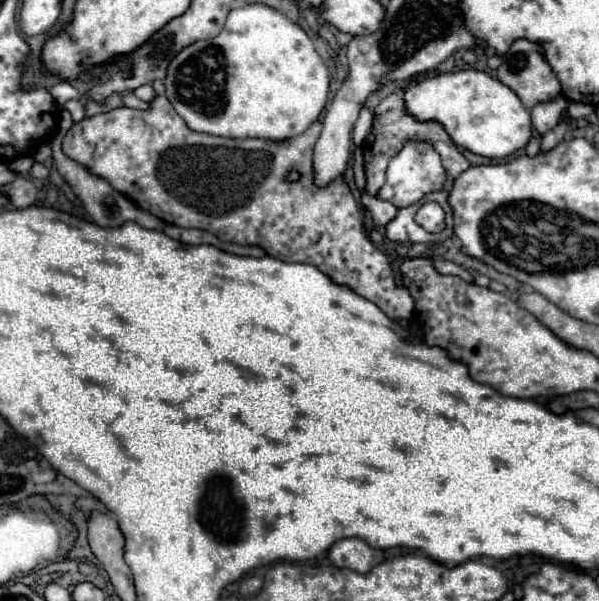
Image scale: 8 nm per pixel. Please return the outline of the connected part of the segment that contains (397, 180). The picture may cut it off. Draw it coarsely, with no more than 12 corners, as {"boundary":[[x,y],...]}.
{"boundary":[[406,140],[376,198],[396,208],[444,188],[430,142]]}

